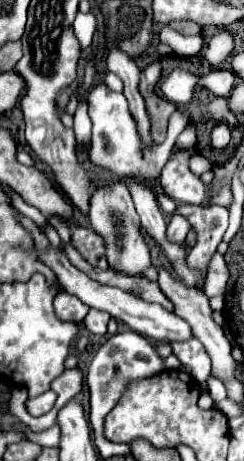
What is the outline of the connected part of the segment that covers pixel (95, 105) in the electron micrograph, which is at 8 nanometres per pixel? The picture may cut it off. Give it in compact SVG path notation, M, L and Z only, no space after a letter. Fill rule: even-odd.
M98 85L92 89L90 97L88 97L88 115L92 119L92 143L90 143L90 161L108 169L110 173L114 173L120 179L156 179L166 163L166 159L170 157L172 145L182 133L182 129L188 123L188 115L174 111L170 116L169 128L167 131L167 139L162 145L154 145L154 151L150 151L150 155L142 155L142 143L138 139L136 127L134 127L134 119L130 117L128 111L128 103L126 97L122 93L114 93L110 91L106 85ZM186 117L186 119L184 119Z

